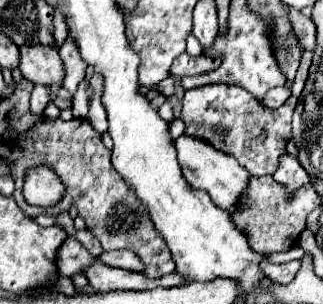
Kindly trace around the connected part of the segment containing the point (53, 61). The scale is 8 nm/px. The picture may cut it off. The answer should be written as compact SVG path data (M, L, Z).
M44 45L20 47L20 73L34 85L60 83L64 77L58 51Z

